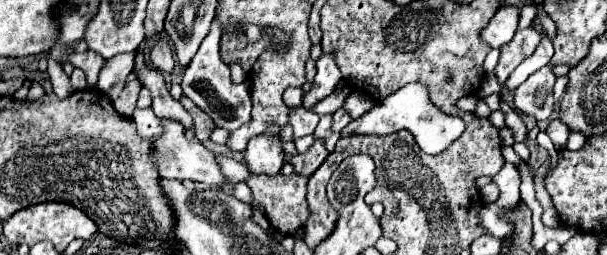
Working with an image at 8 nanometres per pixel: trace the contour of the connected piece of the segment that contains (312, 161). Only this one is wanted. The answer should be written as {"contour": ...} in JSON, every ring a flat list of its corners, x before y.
{"contour":[[317,138,313,142,313,146,305,152,305,154,297,154,293,158,289,158,287,162,291,162,295,166,295,172,297,174,303,174,303,176,311,176,319,166,321,162,327,158,327,150,325,150,325,144]]}

